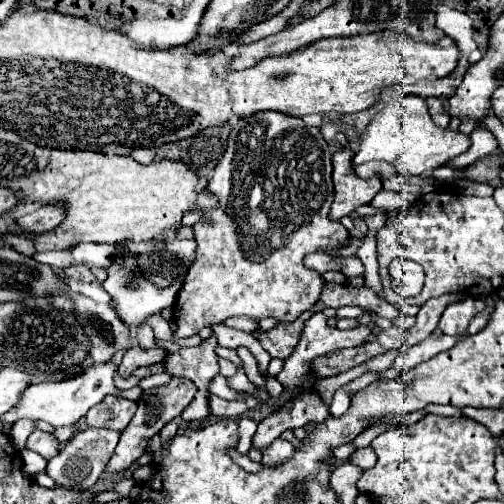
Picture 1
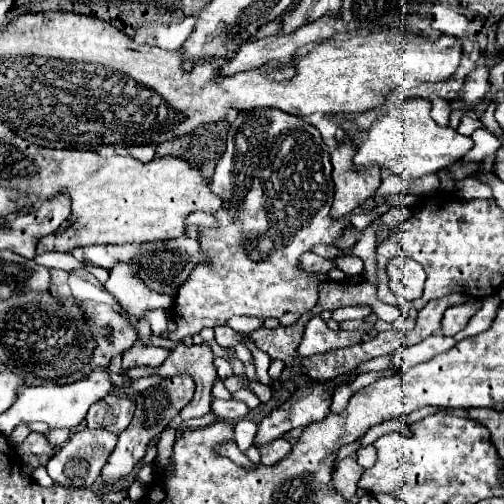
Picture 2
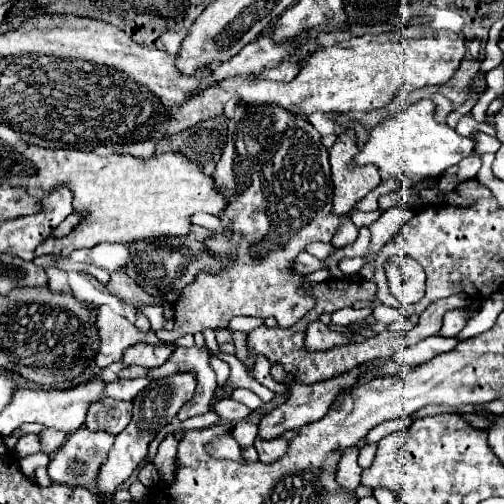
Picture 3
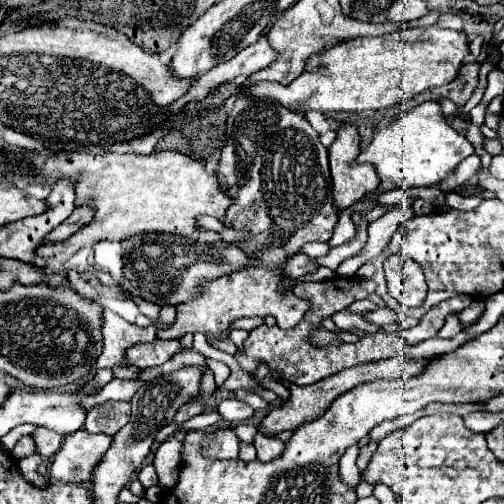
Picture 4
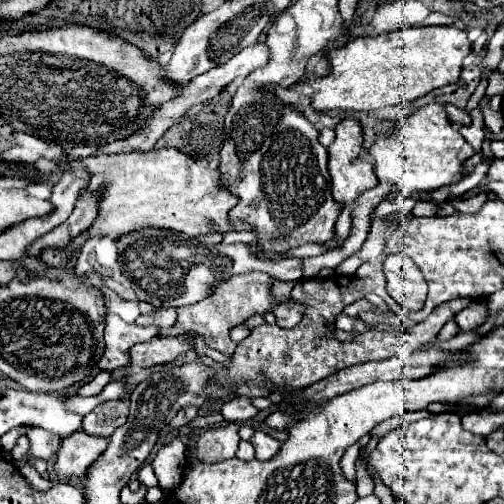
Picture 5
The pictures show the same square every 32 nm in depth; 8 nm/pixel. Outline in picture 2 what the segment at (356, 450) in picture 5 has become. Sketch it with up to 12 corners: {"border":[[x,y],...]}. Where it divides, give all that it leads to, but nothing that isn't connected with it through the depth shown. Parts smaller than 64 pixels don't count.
{"border":[[356,452],[340,460],[334,478],[336,490],[354,500],[364,470]]}

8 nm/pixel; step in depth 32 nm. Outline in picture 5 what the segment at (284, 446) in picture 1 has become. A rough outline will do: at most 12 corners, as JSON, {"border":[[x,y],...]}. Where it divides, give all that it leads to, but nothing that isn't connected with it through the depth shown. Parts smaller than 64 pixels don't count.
{"border":[[254,432],[250,444],[256,460],[270,460],[280,442],[268,434]]}

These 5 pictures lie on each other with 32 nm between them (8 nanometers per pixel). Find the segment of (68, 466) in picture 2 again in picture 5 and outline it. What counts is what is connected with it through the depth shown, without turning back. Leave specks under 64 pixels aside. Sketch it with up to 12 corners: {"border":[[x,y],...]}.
{"border":[[80,430],[60,444],[56,474],[82,480],[108,438]]}

